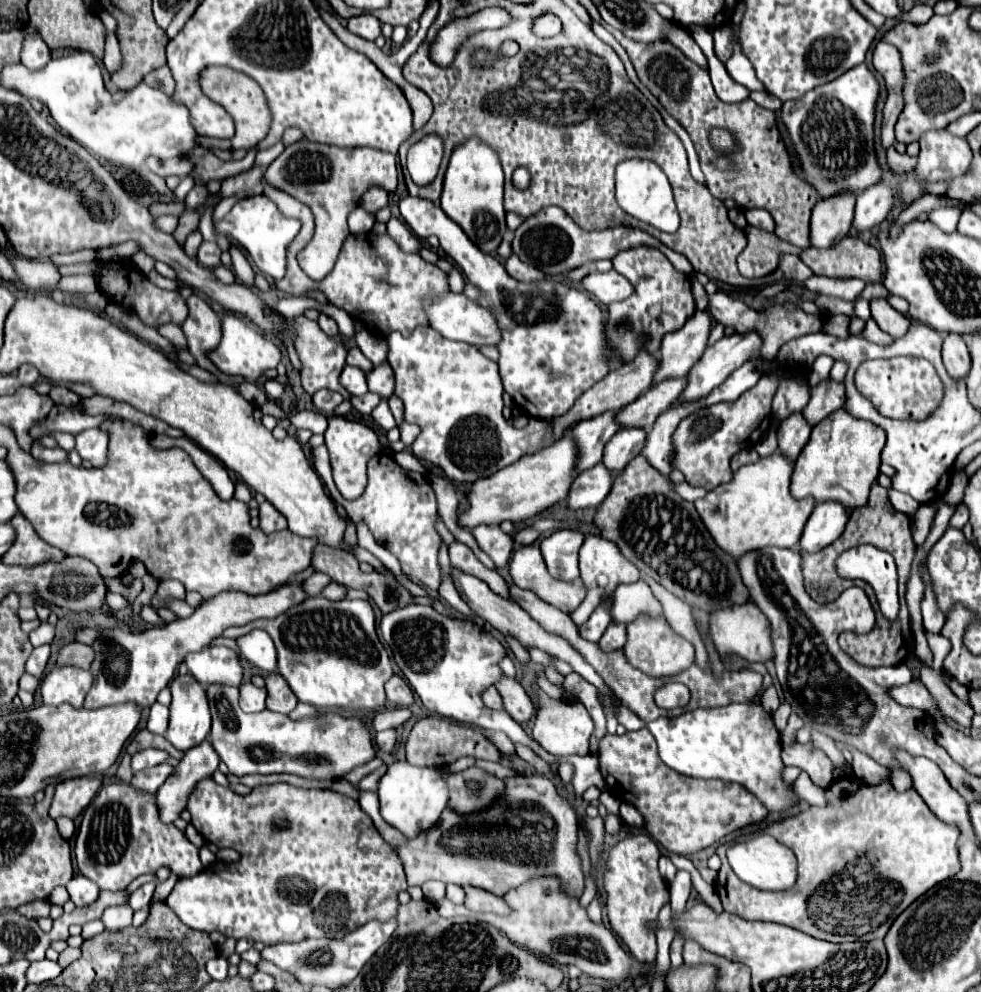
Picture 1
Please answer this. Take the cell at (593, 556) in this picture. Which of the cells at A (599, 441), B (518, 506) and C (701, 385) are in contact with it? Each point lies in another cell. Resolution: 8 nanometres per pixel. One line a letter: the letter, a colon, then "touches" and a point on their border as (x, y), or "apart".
A: apart
B: apart
C: apart

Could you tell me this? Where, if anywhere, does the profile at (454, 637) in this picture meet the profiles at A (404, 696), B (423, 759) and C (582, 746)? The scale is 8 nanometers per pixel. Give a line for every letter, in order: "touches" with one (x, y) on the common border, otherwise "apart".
A: touches (409, 685)
B: touches (457, 721)
C: touches (551, 752)

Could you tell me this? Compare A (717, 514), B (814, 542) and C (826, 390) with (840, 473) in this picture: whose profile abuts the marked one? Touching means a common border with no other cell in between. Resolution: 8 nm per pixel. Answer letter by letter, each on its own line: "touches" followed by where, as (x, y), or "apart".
A: touches (790, 491)
B: touches (836, 502)
C: touches (827, 416)

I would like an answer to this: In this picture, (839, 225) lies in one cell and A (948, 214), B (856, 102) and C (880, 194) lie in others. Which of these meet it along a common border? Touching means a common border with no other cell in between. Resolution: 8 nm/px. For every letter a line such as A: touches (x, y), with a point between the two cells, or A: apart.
A: apart
B: touches (838, 193)
C: touches (853, 212)

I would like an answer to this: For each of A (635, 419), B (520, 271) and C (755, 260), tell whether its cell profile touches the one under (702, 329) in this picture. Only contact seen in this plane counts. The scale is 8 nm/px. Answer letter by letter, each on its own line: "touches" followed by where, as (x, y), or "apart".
A: touches (668, 378)
B: apart
C: apart

